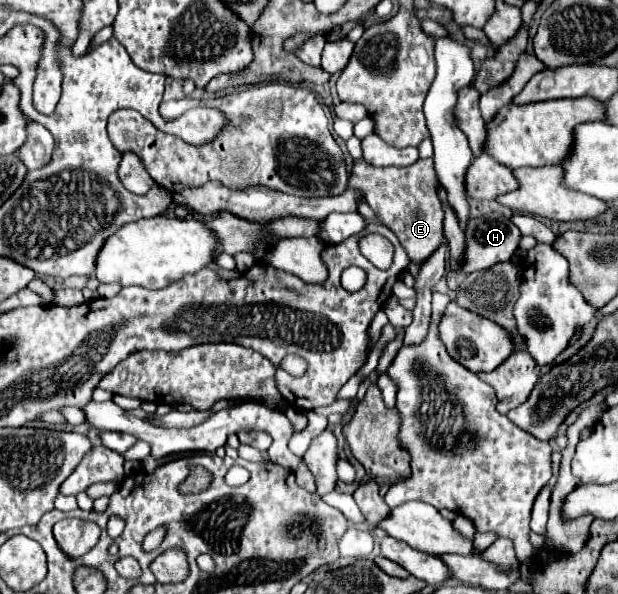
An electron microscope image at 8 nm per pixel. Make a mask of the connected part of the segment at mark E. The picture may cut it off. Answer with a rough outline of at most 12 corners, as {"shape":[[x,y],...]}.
{"shape":[[358,159],[364,193],[414,263],[444,241],[432,159],[374,167]]}

